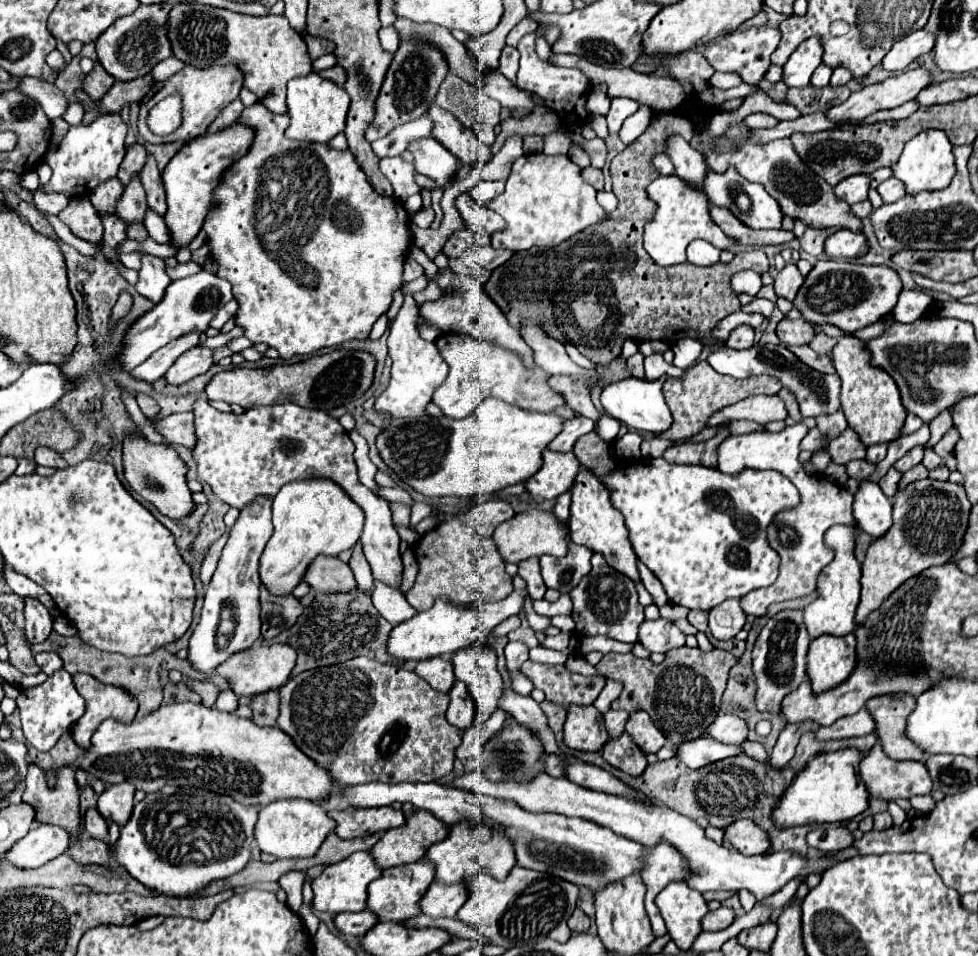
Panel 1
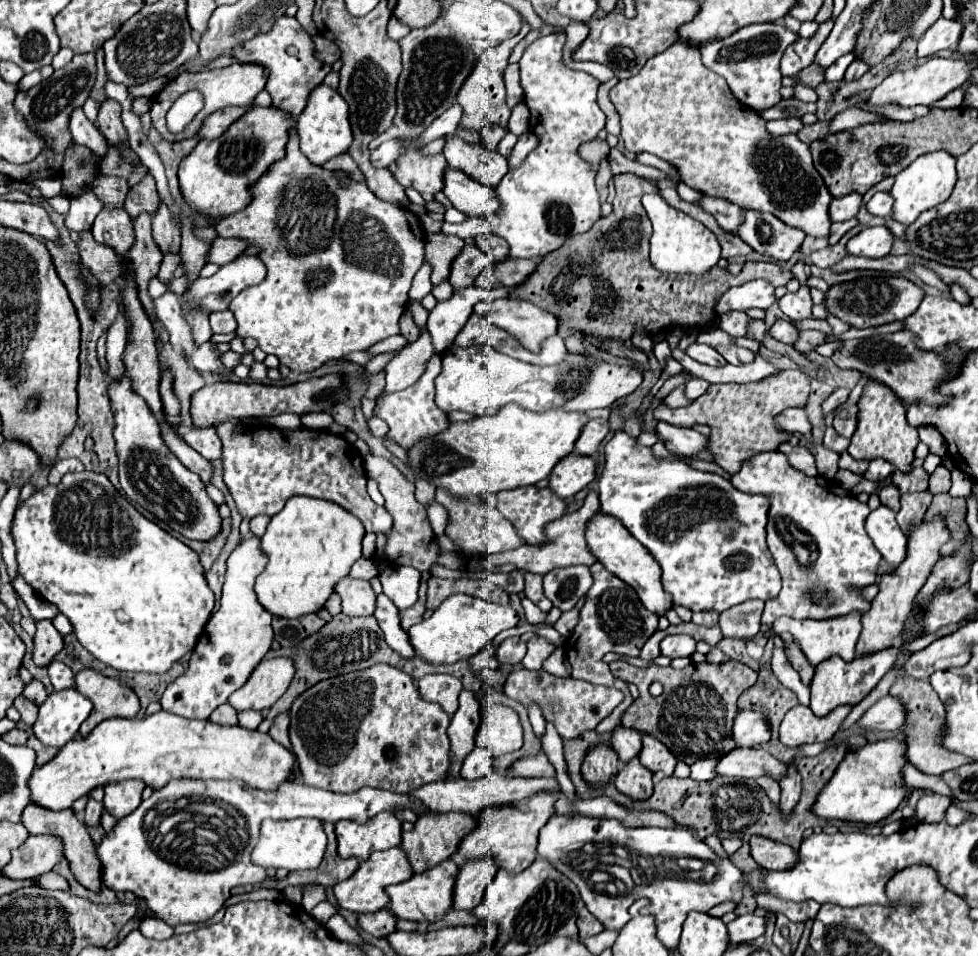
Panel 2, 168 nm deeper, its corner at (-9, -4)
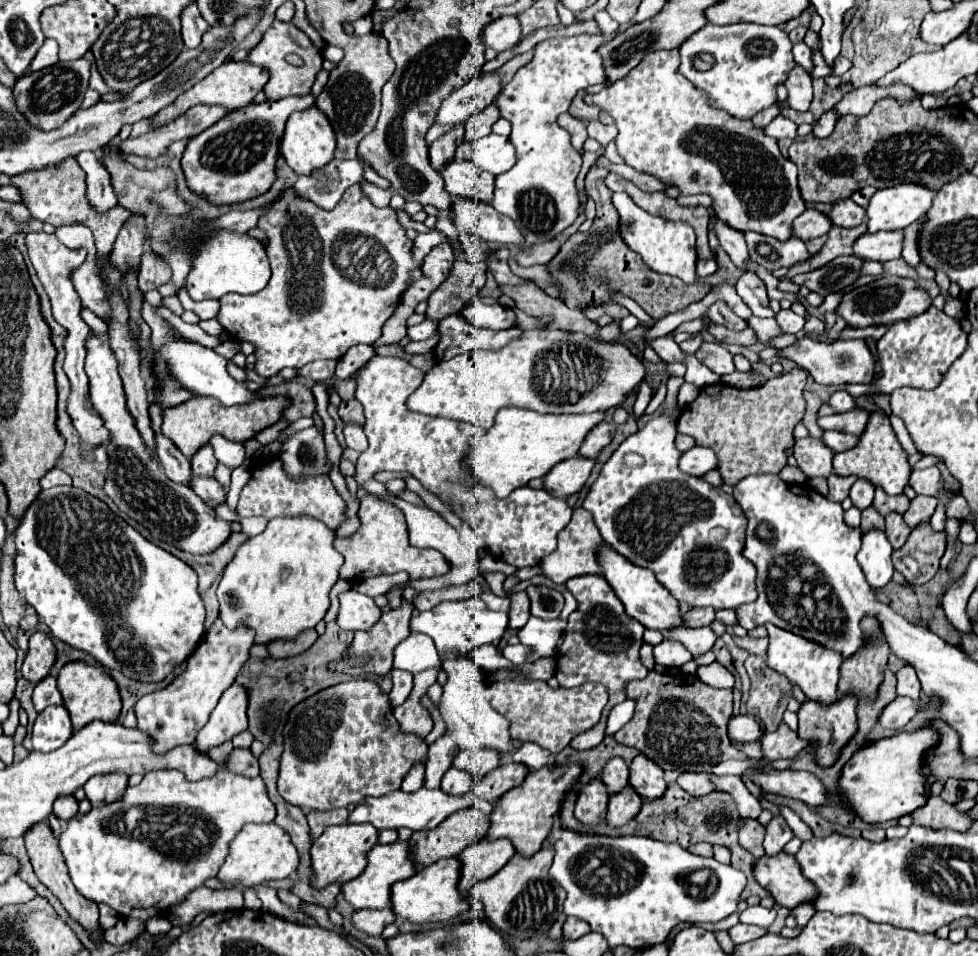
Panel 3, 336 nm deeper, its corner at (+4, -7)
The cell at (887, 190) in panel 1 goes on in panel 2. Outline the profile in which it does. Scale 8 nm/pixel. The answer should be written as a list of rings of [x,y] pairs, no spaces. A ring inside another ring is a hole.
[[[880,191],[880,193],[876,193],[876,195],[866,203],[866,207],[868,207],[868,211],[870,211],[872,215],[888,217],[890,211],[892,211],[892,207],[894,207],[894,197],[892,197],[890,193],[886,193],[886,191]]]

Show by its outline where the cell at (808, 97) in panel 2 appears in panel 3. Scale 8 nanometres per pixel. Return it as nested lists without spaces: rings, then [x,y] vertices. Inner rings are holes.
[[[795,66],[785,82],[789,90],[787,104],[797,112],[807,112],[813,98],[812,78],[801,66]]]

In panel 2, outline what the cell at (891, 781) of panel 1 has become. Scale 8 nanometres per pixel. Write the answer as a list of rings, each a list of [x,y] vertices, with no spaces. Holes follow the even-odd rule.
[[[930,793],[930,795],[922,795],[918,799],[918,805],[916,805],[916,815],[918,815],[918,821],[922,823],[940,823],[944,819],[944,811],[948,809],[950,805],[950,799],[940,795],[940,793]]]

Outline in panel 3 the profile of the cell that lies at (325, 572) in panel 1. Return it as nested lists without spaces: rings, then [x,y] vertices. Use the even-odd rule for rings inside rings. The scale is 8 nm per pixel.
[[[347,590],[339,596],[341,602],[341,610],[337,616],[337,624],[343,630],[369,630],[369,626],[373,626],[373,622],[377,622],[377,618],[381,616],[381,610],[377,608],[377,604],[373,602],[373,598],[359,594],[355,590]]]

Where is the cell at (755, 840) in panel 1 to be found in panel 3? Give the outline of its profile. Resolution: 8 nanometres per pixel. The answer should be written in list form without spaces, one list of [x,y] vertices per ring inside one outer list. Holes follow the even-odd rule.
[[[785,852],[777,856],[763,856],[755,862],[757,882],[771,892],[779,906],[793,910],[803,902],[813,902],[817,898],[817,888],[801,874],[795,856]]]

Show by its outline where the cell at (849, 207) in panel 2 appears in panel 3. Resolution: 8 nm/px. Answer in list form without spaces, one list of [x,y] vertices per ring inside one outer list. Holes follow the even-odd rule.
[[[805,210],[797,220],[793,220],[793,236],[799,240],[813,240],[831,230],[829,218],[819,210]]]

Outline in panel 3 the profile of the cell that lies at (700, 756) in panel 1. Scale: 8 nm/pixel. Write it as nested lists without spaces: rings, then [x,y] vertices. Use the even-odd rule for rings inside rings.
[[[747,770],[745,776],[749,780],[753,780],[753,784],[763,788],[765,792],[801,800],[809,808],[819,808],[819,806],[825,806],[829,802],[827,800],[827,788],[811,772],[769,770],[767,774],[761,774],[761,772],[749,772]]]

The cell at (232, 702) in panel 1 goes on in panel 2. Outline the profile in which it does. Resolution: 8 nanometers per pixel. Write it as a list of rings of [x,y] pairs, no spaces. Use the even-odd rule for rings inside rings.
[[[242,711],[238,713],[238,723],[242,723],[246,729],[256,729],[262,723],[262,713],[260,711]]]

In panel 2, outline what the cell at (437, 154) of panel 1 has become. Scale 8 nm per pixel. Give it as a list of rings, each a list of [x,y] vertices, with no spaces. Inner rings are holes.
[[[446,167],[442,193],[450,199],[450,203],[456,209],[464,211],[468,217],[472,215],[492,217],[500,207],[494,189],[474,183],[474,179],[462,175],[462,171],[454,171],[452,167]]]

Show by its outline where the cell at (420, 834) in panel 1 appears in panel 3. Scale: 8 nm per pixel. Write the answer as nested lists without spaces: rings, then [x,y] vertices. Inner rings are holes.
[[[471,806],[471,808],[465,808],[465,810],[459,810],[455,814],[451,814],[451,818],[447,818],[445,822],[441,822],[437,828],[433,830],[421,830],[421,832],[415,832],[409,840],[409,846],[411,846],[411,856],[415,860],[415,864],[419,868],[423,866],[429,866],[441,858],[451,858],[451,856],[459,856],[467,846],[471,846],[473,842],[485,838],[487,830],[489,830],[489,822],[491,818],[487,814],[483,814],[479,808]]]

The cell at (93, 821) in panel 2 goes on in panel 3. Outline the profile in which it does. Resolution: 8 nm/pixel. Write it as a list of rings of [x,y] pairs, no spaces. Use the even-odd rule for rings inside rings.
[[[73,796],[57,798],[57,802],[53,804],[53,814],[59,820],[71,820],[77,814],[77,800]]]

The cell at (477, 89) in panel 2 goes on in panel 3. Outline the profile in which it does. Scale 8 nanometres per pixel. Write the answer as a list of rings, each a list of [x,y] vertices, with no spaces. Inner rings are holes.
[[[457,124],[451,132],[447,132],[445,136],[441,136],[431,144],[429,156],[433,170],[441,172],[441,166],[445,166],[445,162],[451,162],[455,158],[455,148],[463,142],[463,138],[465,138],[465,124]]]

